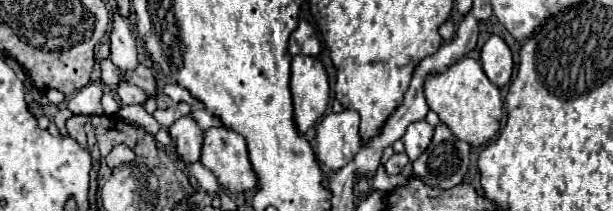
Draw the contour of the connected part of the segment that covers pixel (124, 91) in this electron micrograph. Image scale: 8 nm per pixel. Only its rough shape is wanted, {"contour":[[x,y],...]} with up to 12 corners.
{"contour":[[120,82],[116,94],[122,104],[142,104],[140,88]]}

